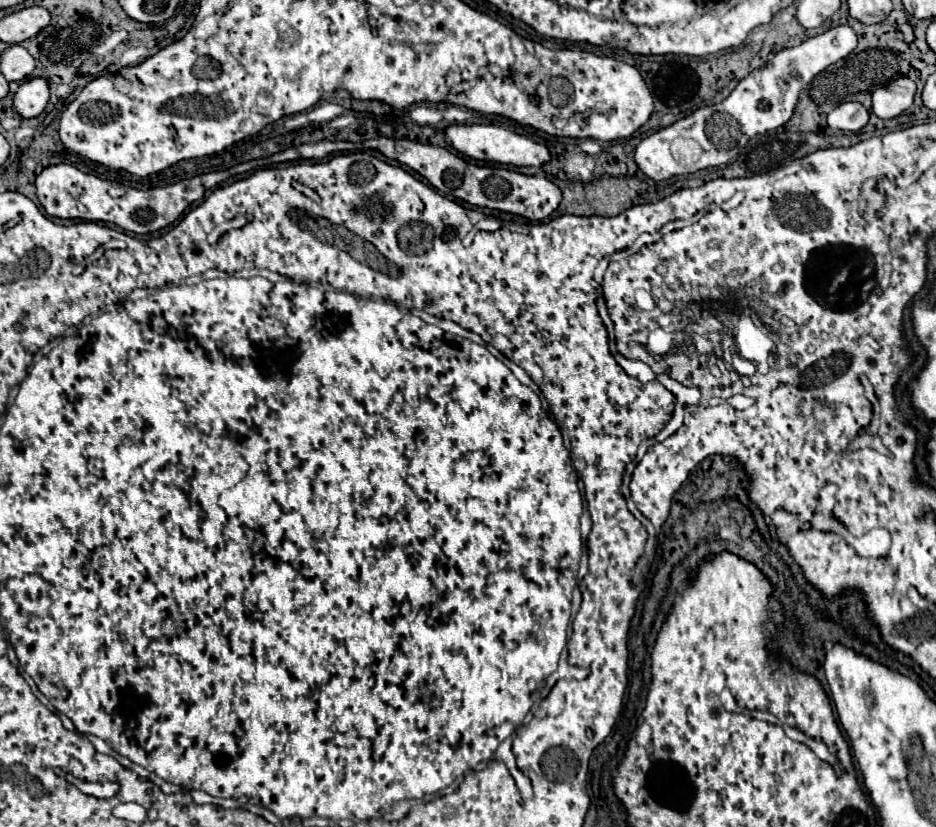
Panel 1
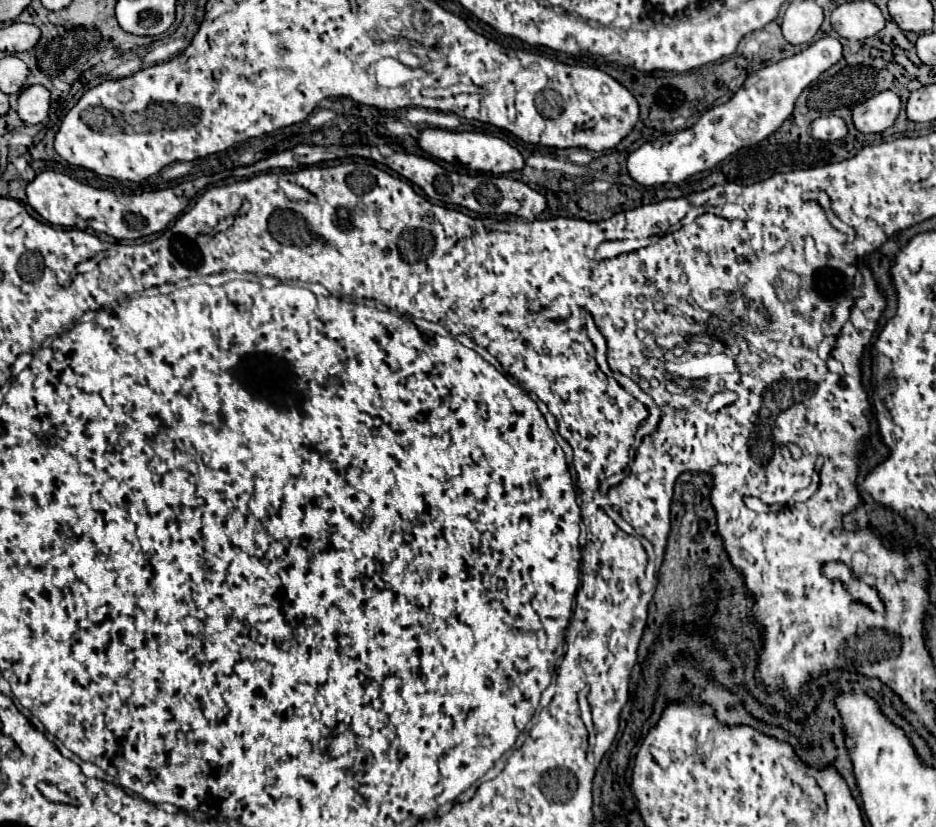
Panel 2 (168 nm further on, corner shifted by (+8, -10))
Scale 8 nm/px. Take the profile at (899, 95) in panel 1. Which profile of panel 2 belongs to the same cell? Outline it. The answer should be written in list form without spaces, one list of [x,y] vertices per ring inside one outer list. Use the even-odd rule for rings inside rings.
[[[885,90],[855,106],[853,124],[863,134],[883,132],[889,126],[893,126],[899,110],[901,110],[899,96],[891,90]]]

